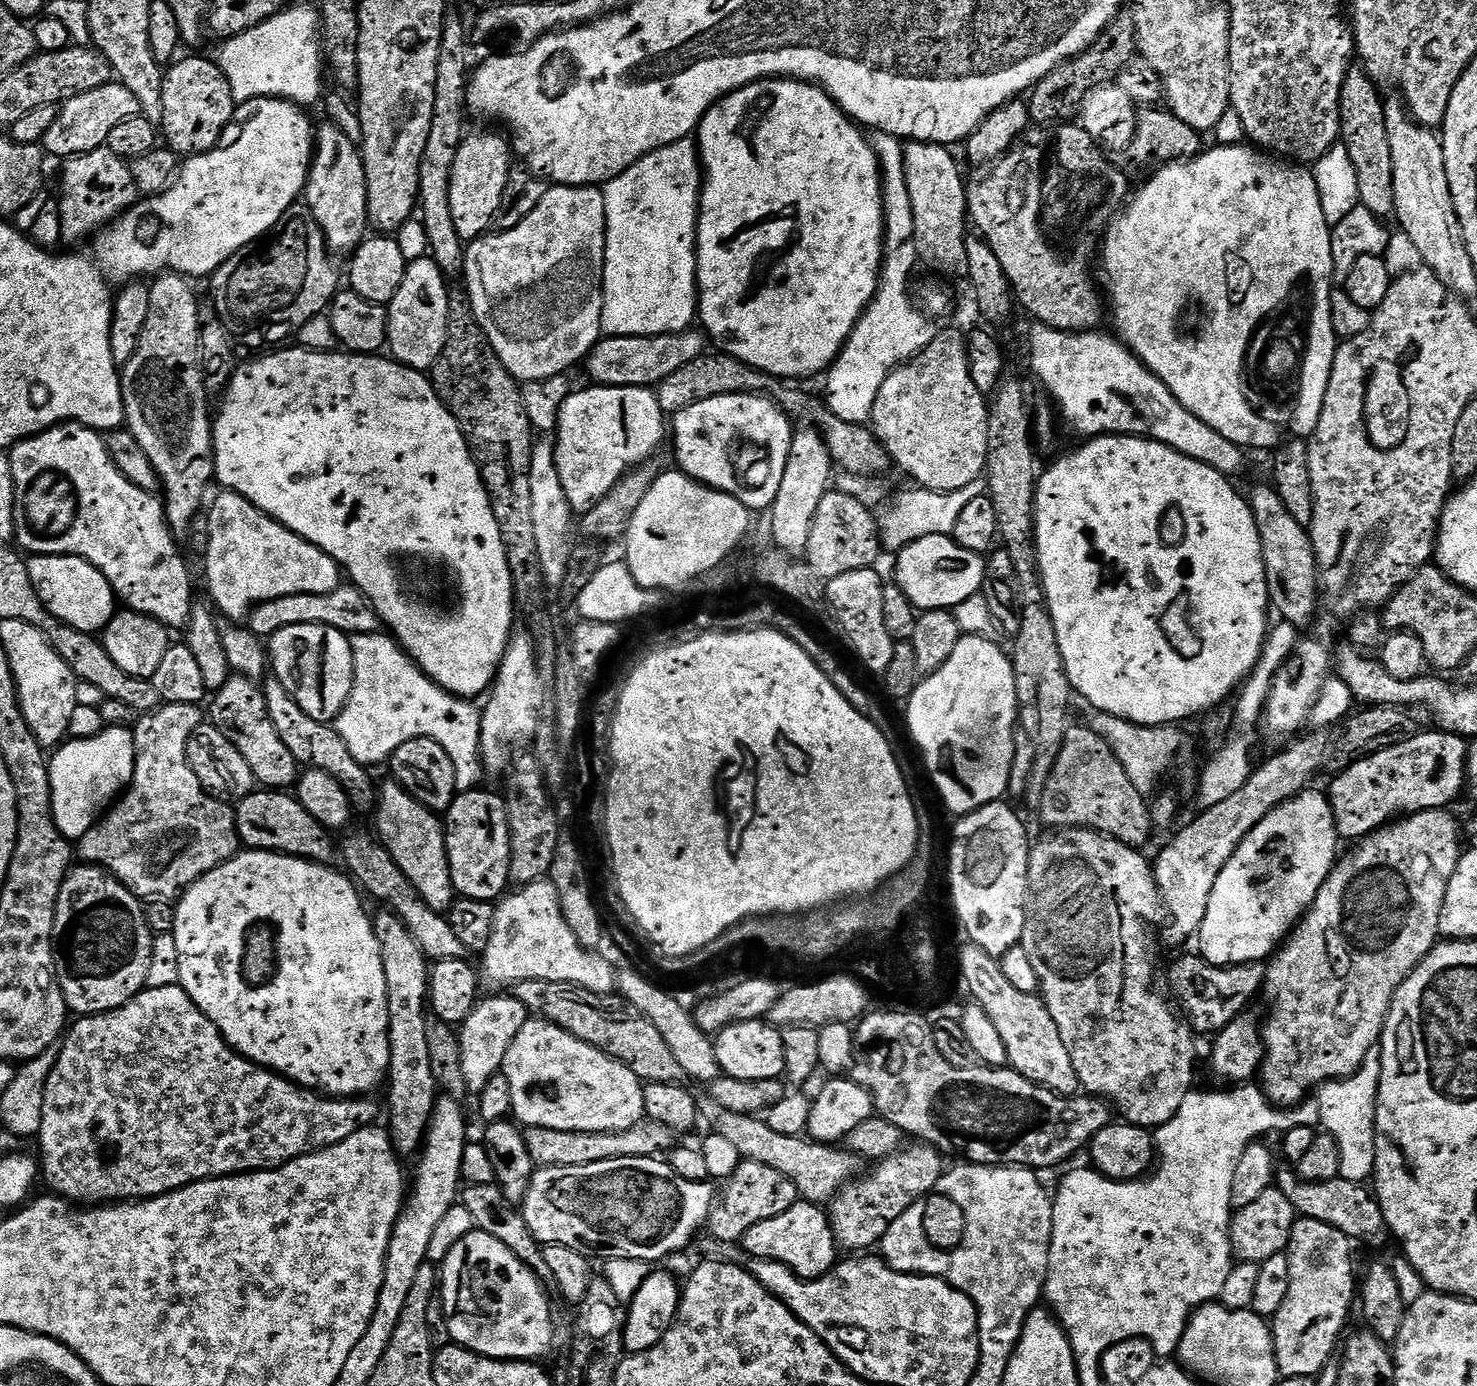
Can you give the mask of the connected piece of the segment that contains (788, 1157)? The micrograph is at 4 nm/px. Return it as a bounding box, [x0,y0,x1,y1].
[698,1099,862,1206]

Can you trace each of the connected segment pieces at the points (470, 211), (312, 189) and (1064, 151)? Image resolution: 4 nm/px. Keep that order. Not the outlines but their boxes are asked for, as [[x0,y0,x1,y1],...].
[[448,132,514,242],[302,124,370,253],[967,122,1129,334]]

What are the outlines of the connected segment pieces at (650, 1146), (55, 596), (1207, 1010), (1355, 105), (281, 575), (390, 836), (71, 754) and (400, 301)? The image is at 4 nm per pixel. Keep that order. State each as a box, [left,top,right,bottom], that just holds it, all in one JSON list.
[[522,1118,674,1168],[26,556,118,634],[1172,954,1265,1034],[1340,71,1396,218],[202,490,342,622],[374,782,454,914],[48,739,136,842],[386,258,450,370]]

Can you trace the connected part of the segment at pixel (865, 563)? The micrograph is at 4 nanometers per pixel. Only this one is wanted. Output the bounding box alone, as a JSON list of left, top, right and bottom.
[802,490,882,582]

